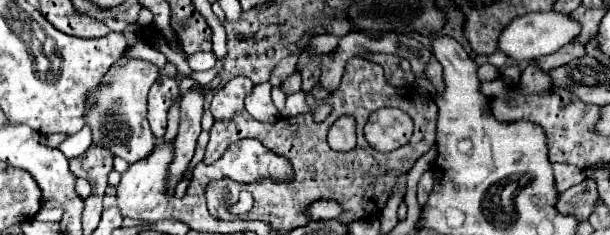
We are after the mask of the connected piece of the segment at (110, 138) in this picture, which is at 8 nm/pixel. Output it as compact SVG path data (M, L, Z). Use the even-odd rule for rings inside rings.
M122 56L102 78L102 86L88 94L84 120L92 128L94 144L100 144L112 150L116 156L132 162L146 158L148 152L156 148L156 138L150 132L148 118L146 118L146 96L150 86L160 76L158 68L146 60L128 60ZM96 102L96 106L90 106Z

